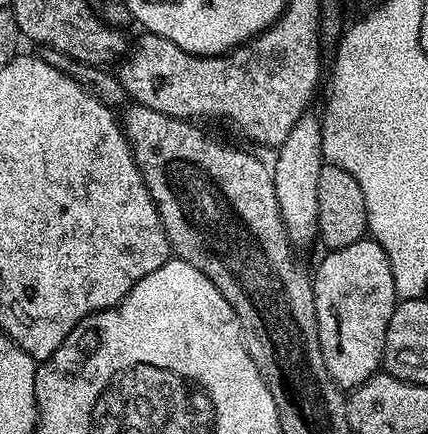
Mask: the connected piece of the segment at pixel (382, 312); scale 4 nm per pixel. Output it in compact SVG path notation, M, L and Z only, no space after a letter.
M370 237L326 253L313 274L323 370L337 386L354 389L383 367L387 326L397 302L393 275L381 245Z

